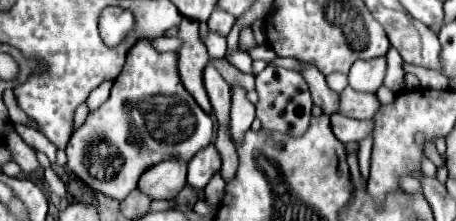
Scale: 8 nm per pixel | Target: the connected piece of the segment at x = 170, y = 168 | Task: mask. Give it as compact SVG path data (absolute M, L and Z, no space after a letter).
M177 159L163 161L147 169L139 177L137 189L145 193L147 197L151 197L153 201L173 199L185 187L185 175L187 175L187 163L177 161Z

